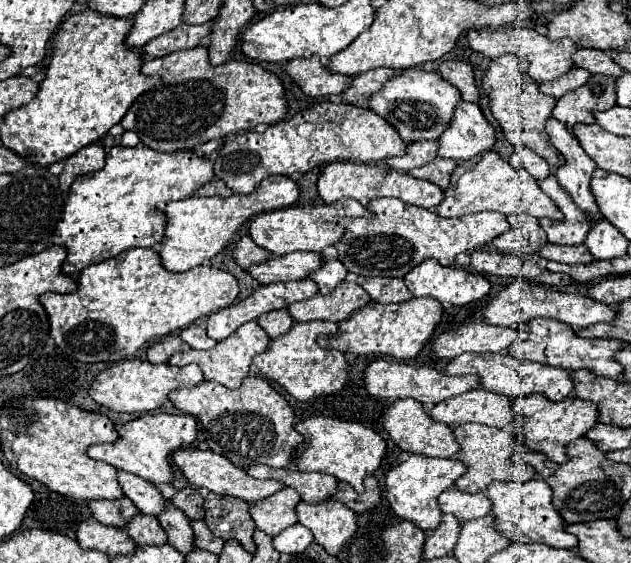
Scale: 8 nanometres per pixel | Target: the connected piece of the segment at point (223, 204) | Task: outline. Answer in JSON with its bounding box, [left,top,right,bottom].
[159,176,301,272]

